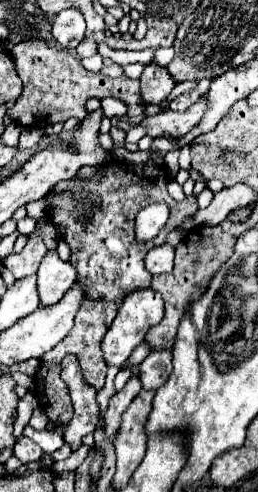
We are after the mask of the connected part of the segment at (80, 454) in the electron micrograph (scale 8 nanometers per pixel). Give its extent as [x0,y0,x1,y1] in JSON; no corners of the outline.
[52,446,90,474]

